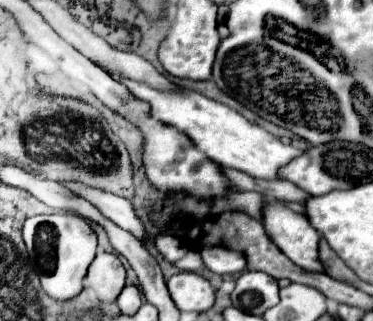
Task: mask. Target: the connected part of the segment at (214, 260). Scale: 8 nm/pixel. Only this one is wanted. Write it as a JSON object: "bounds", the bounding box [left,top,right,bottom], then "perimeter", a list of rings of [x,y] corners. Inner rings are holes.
{"bounds":[201,246,245,274],"perimeter":[[[209,246],[201,250],[205,266],[215,274],[239,274],[245,270],[245,258],[233,250],[221,246]]]}

